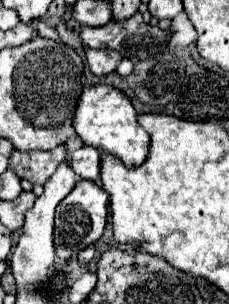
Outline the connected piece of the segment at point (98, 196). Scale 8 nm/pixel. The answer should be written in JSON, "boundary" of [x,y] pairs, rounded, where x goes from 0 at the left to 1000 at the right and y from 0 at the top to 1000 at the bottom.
{"boundary":[[[345,592],[336,612],[293,638],[293,658],[258,664],[249,697],[240,697],[240,770],[231,770],[231,803],[240,829],[266,855],[310,855],[328,849],[354,822],[380,809],[406,809],[467,737],[467,632],[397,599],[397,592]]]}

